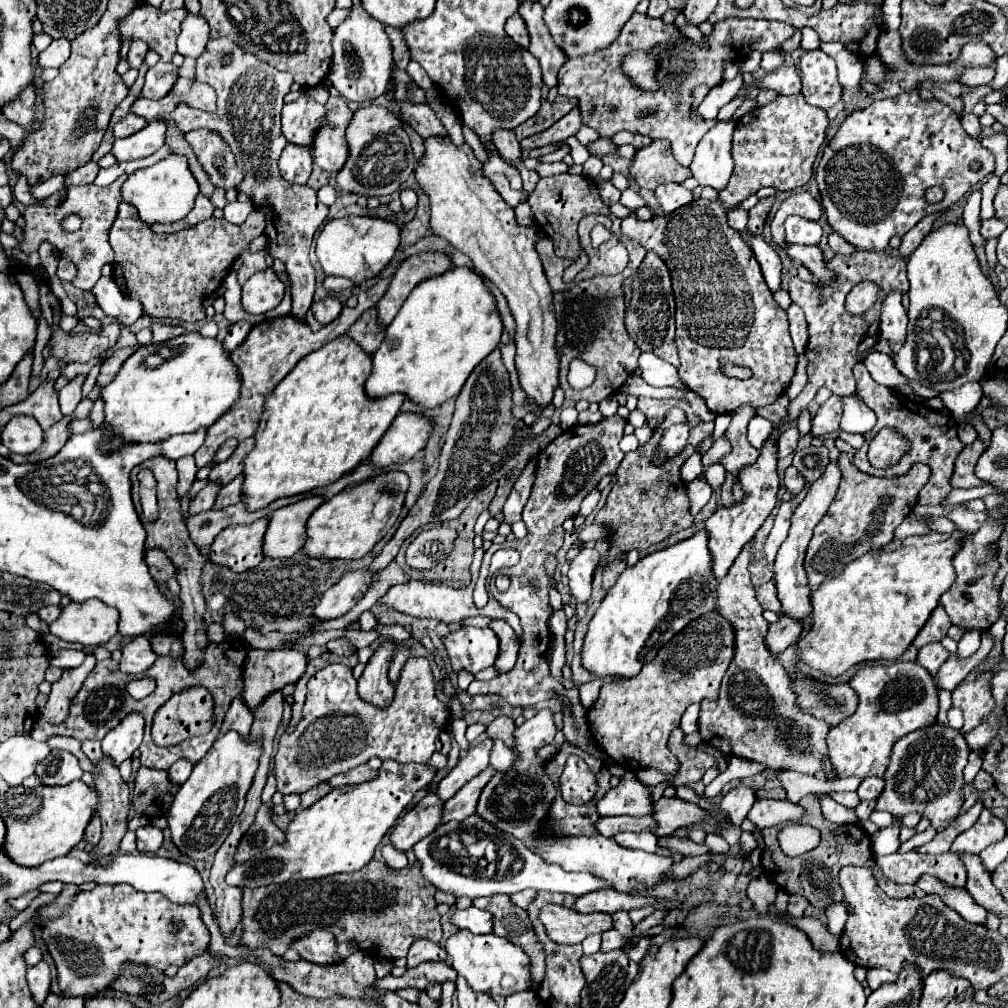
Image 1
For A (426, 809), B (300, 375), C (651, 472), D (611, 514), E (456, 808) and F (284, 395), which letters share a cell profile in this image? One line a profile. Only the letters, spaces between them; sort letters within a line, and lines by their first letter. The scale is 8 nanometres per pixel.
A
B F
C D
E

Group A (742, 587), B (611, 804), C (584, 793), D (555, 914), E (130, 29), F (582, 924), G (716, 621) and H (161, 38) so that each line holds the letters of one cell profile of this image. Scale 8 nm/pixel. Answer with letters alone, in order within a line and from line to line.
A
B
C
D F
E H
G

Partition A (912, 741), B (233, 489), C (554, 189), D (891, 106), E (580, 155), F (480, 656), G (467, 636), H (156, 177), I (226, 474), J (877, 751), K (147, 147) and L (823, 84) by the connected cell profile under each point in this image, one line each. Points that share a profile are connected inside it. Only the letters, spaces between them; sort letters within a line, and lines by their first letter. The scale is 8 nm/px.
A
B
C
D
E
F G
H
I
J
K
L

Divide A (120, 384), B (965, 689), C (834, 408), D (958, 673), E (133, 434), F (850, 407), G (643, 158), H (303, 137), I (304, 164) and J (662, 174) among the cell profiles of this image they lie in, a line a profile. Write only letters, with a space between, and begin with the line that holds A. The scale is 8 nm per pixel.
A E
B
C
D
F
G J
H
I

